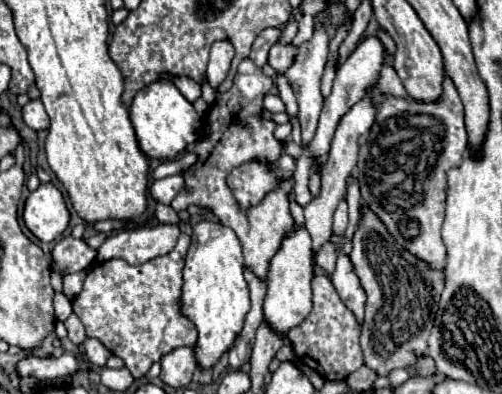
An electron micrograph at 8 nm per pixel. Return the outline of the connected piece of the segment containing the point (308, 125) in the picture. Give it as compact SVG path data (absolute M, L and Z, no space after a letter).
M317 23L313 37L299 45L297 49L297 57L293 61L293 65L285 71L289 85L297 97L299 103L299 123L301 123L301 147L307 147L313 141L313 135L317 131L317 123L319 123L319 115L321 115L321 107L323 107L323 97L319 93L319 85L321 85L321 75L327 63L327 53L329 53L329 35L325 29L325 23Z

